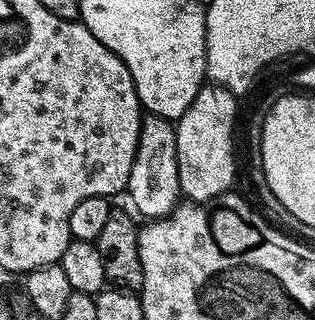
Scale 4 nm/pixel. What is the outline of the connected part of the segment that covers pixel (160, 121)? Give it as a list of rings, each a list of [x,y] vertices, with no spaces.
[[[144,115],[137,150],[133,158],[133,170],[129,170],[129,182],[125,192],[126,195],[131,195],[132,206],[130,207],[140,217],[143,215],[143,218],[147,220],[170,216],[176,204],[180,203],[177,142],[175,141],[175,124],[172,121],[160,116]]]

